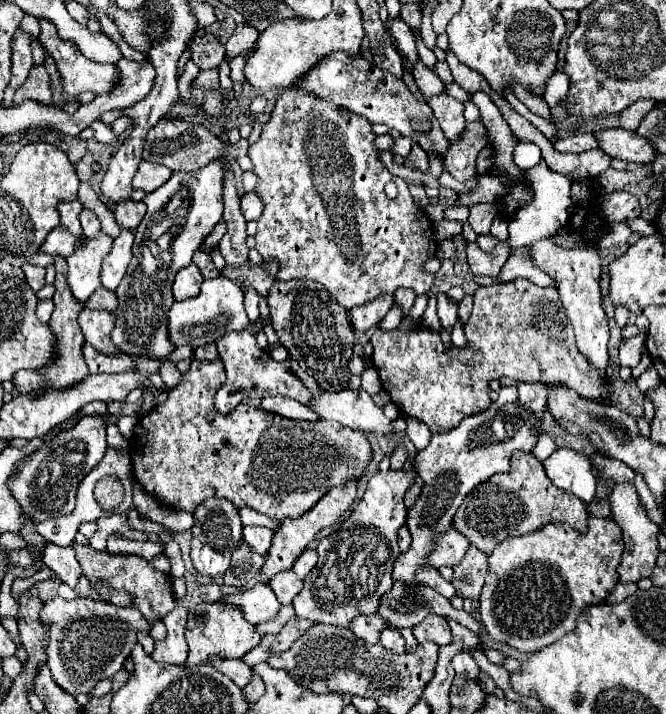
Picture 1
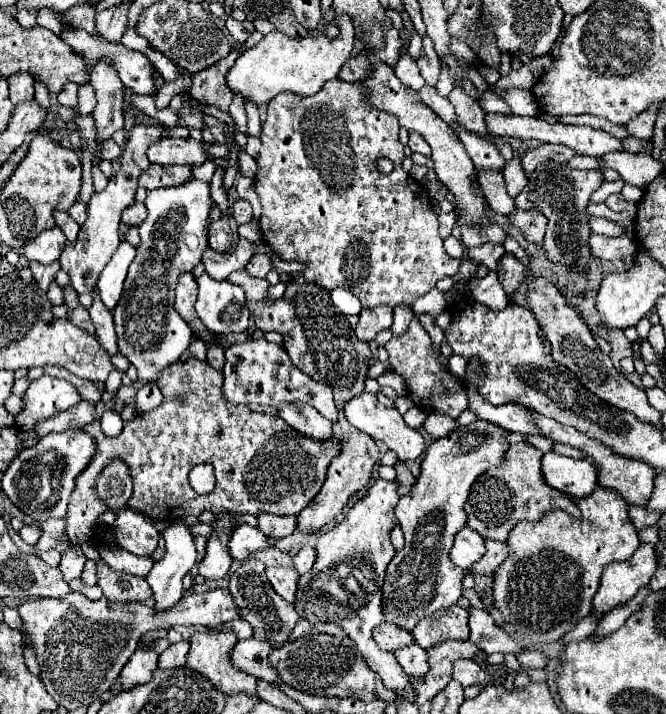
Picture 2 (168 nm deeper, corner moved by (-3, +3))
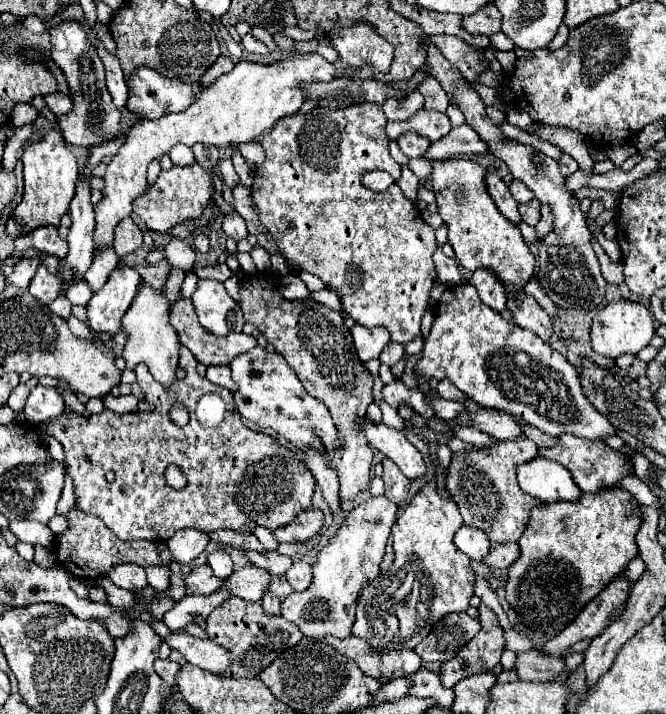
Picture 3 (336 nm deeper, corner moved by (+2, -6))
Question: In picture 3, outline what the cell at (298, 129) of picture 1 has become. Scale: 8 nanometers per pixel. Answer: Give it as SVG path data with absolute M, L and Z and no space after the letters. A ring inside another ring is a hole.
M365 101L365 105L351 105L349 109L335 109L333 111L333 109L317 107L317 109L309 111L309 113L305 113L305 115L297 113L293 117L283 117L281 121L277 121L273 131L261 139L261 145L265 149L265 163L255 171L253 185L251 185L251 197L253 197L255 205L257 205L261 223L273 235L279 251L291 263L301 267L303 271L309 271L309 273L317 275L319 279L323 279L339 295L339 299L341 299L341 303L345 307L345 317L351 317L359 325L365 325L365 327L385 327L389 331L389 335L391 335L391 341L407 345L413 339L421 337L421 317L423 317L423 311L425 311L427 301L429 301L429 289L433 287L433 283L437 279L437 271L435 271L435 265L433 265L433 253L435 253L437 243L435 243L435 231L421 219L421 213L415 209L413 203L409 203L405 199L403 191L397 185L397 179L401 177L401 165L395 163L393 157L389 155L389 141L385 137L385 125L387 125L387 117L383 113L383 107L377 105L377 103L367 103L367 101ZM373 169L387 171L395 179L395 183L383 193L375 193L371 189L365 189L361 185L361 177L367 171L373 171Z

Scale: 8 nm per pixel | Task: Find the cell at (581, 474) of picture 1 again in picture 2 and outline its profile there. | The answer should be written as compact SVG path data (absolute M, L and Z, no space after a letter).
M548 452L542 456L542 472L548 486L576 498L590 496L598 486L596 466L588 460Z

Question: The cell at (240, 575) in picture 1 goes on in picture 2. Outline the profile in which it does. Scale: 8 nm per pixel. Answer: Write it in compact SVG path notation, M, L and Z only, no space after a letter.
M250 560L250 564L240 564L234 574L230 576L230 592L234 596L234 602L238 608L242 608L242 618L248 620L254 628L254 638L258 640L270 640L272 646L282 644L288 640L288 634L292 632L294 624L300 620L294 604L288 604L282 600L270 586L264 574L266 566L262 560Z

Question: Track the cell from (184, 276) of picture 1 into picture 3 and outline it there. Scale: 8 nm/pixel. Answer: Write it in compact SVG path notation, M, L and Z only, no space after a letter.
M181 299L177 303L173 303L171 313L169 313L169 321L173 325L173 329L177 331L179 343L185 345L199 363L203 365L229 365L237 355L253 349L257 345L257 339L253 335L245 335L245 333L231 333L225 337L215 337L211 333L207 333L205 329L201 329L201 323L197 321L197 315L193 313L193 303L191 299Z

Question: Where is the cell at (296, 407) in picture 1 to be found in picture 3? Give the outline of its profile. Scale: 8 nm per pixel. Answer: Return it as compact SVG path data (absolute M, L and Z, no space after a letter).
M305 453L305 457L307 457L309 471L313 473L315 481L319 483L319 487L323 491L325 501L329 503L329 507L333 511L333 517L339 517L343 513L343 505L339 501L339 479L337 479L337 475L327 469L327 465L321 461L321 457L317 457L313 453Z

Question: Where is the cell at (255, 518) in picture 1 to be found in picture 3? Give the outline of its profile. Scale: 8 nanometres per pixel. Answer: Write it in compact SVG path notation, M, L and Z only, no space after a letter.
M309 507L305 513L297 515L293 523L289 523L285 529L275 529L273 535L279 543L303 543L317 535L325 523L325 515L319 507Z

